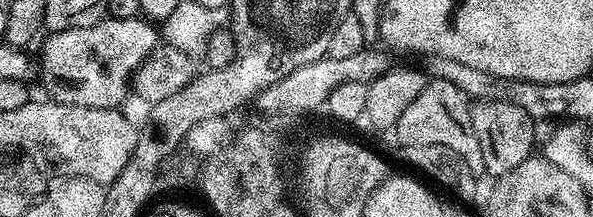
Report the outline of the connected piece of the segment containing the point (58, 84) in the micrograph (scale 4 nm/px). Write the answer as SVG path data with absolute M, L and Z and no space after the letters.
M106 16L93 27L77 27L73 31L52 33L43 45L43 57L46 60L47 85L52 89L54 100L67 105L86 105L89 108L114 109L122 105L129 97L131 76L135 68L142 66L150 54L160 44L155 34L156 26L142 16L129 19L117 19Z

